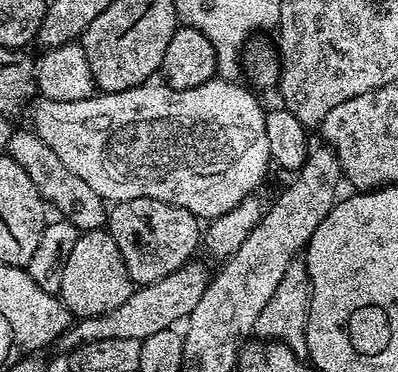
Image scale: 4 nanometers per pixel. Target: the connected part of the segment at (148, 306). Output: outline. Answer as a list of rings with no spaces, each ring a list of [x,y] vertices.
[[[196,261],[185,263],[182,268],[170,275],[156,280],[153,284],[139,286],[132,292],[130,299],[114,311],[98,317],[81,318],[84,333],[100,333],[100,339],[134,338],[144,340],[155,331],[171,328],[178,319],[183,320],[192,313],[199,299],[205,293],[209,276],[196,264]]]

